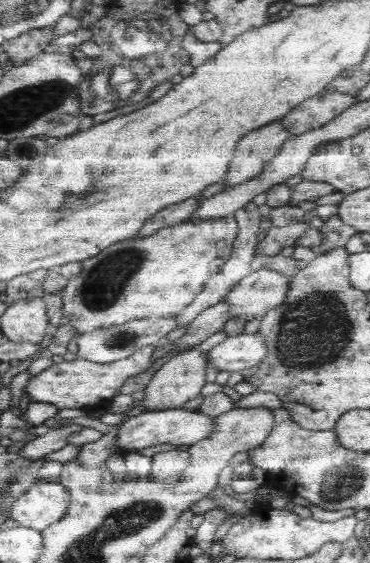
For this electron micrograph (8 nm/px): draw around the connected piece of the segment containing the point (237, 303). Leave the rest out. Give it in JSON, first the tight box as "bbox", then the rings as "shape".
{"bbox":[221,270,290,323],"shape":[[[255,270],[223,293],[221,302],[227,305],[229,318],[249,323],[283,303],[290,280],[273,270]]]}

